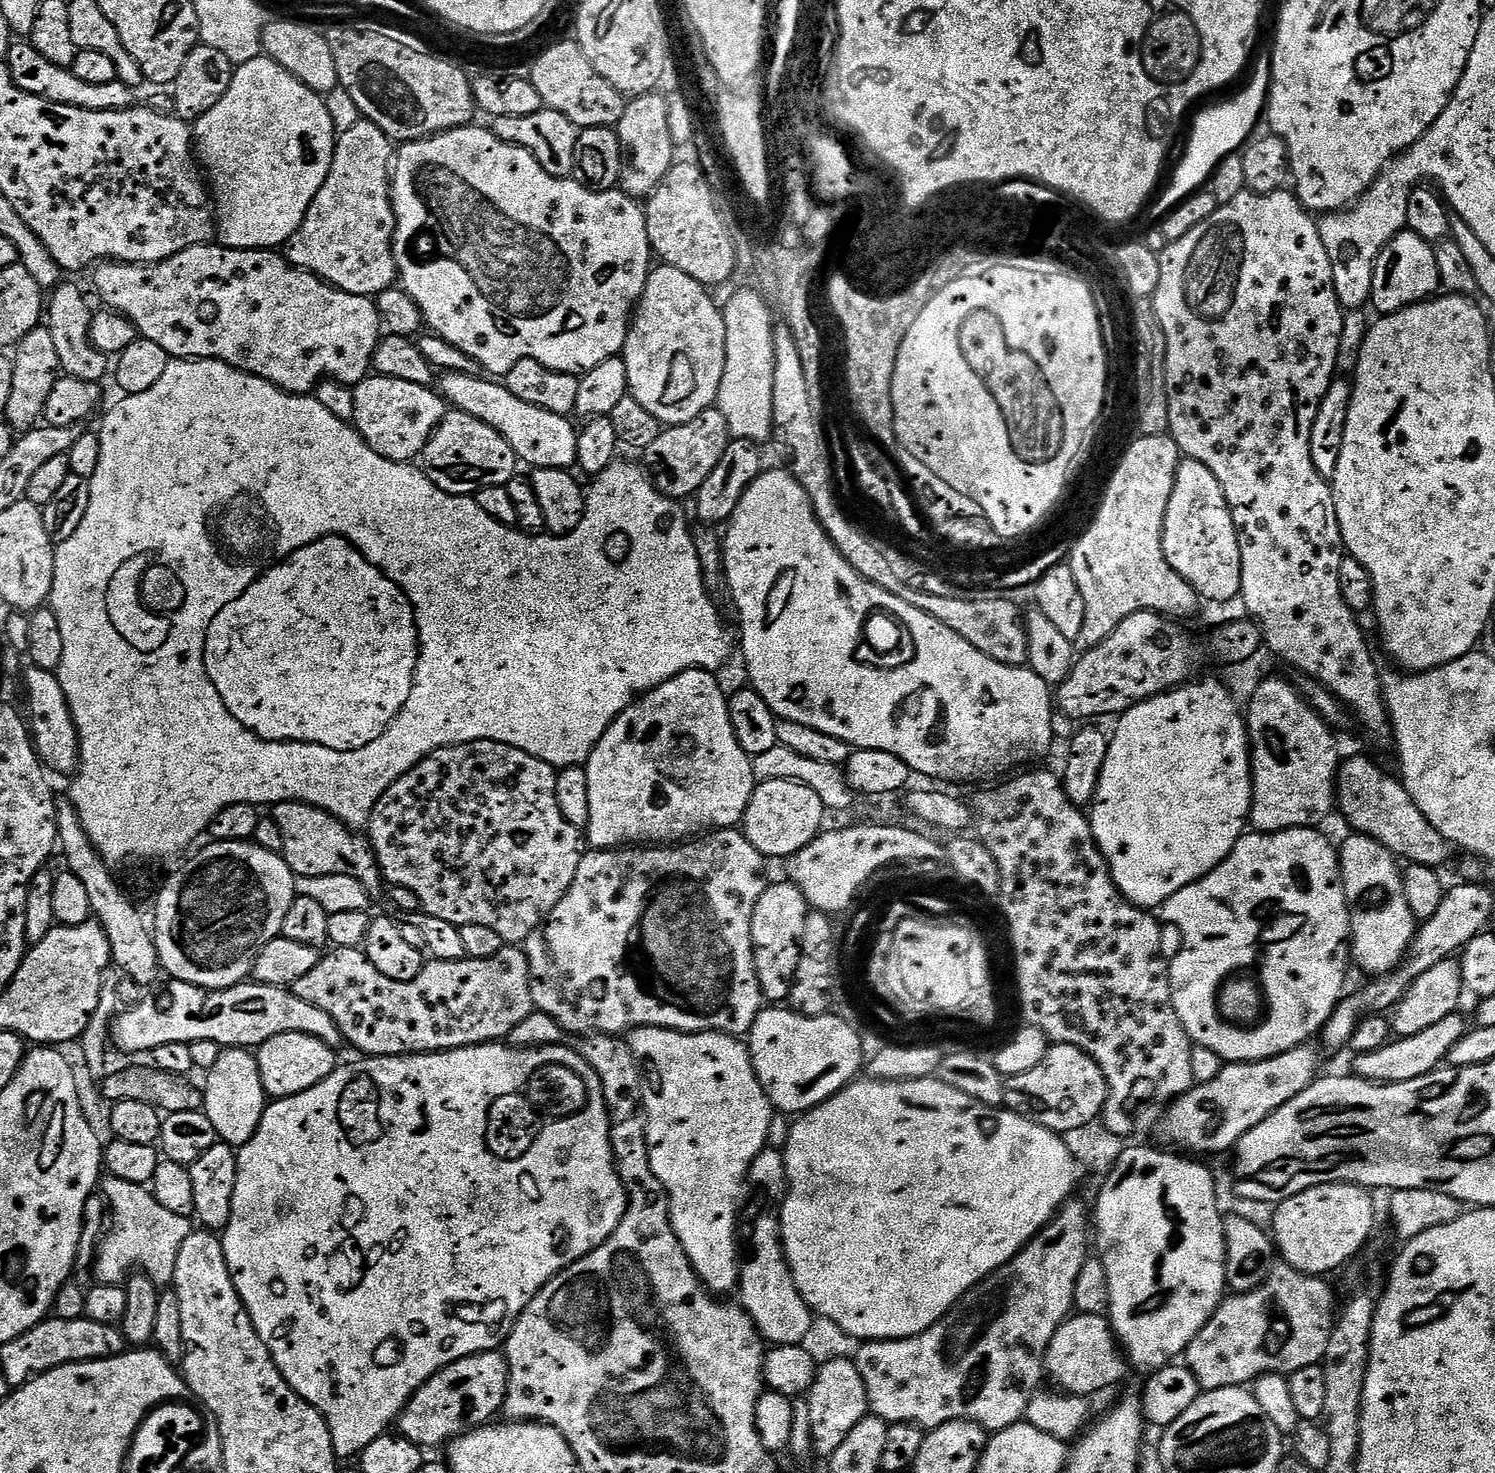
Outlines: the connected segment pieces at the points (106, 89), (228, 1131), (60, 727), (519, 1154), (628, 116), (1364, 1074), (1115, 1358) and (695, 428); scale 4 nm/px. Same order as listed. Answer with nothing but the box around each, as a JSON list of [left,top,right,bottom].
[[6,42,133,112],[203,1048,266,1150],[23,667,80,778],[480,1082,569,1164],[614,90,678,198],[1351,1011,1470,1084],[1044,1312,1130,1398],[642,406,729,502]]

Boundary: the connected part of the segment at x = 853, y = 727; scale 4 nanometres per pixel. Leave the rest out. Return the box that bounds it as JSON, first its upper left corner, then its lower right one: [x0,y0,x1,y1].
[723,470,1054,784]

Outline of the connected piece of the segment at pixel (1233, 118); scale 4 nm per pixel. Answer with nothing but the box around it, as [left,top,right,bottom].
[1150,52,1271,218]

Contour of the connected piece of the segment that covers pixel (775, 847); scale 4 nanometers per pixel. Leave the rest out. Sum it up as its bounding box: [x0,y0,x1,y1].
[742,780,826,858]

